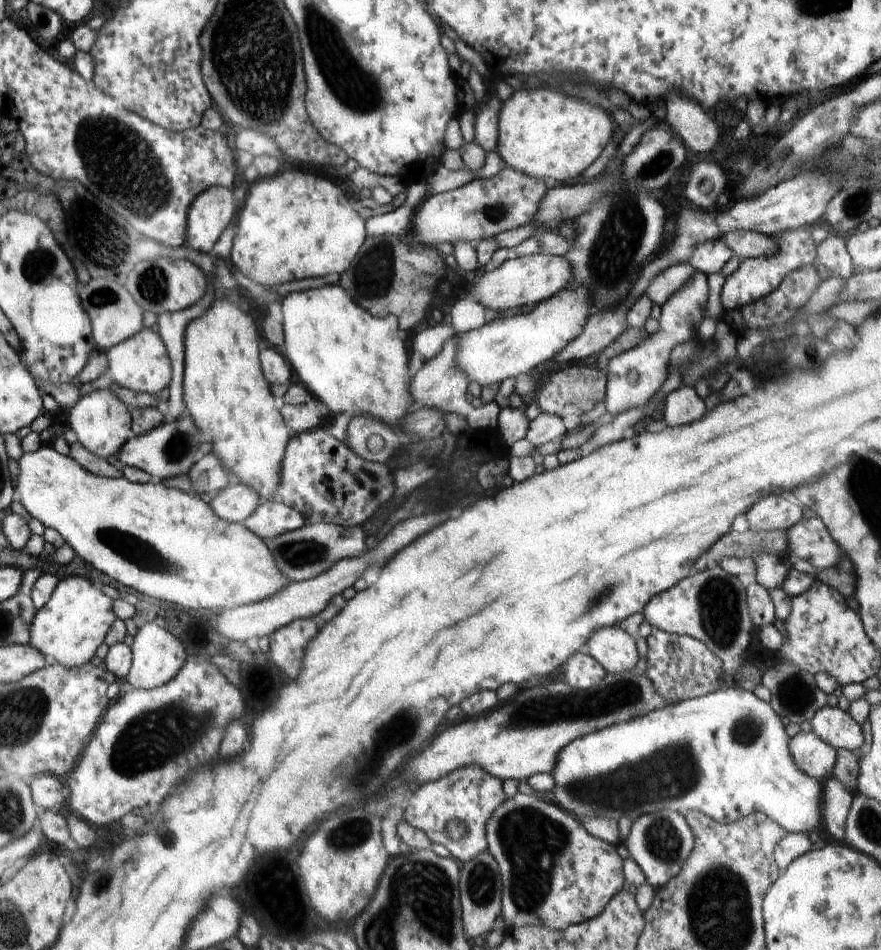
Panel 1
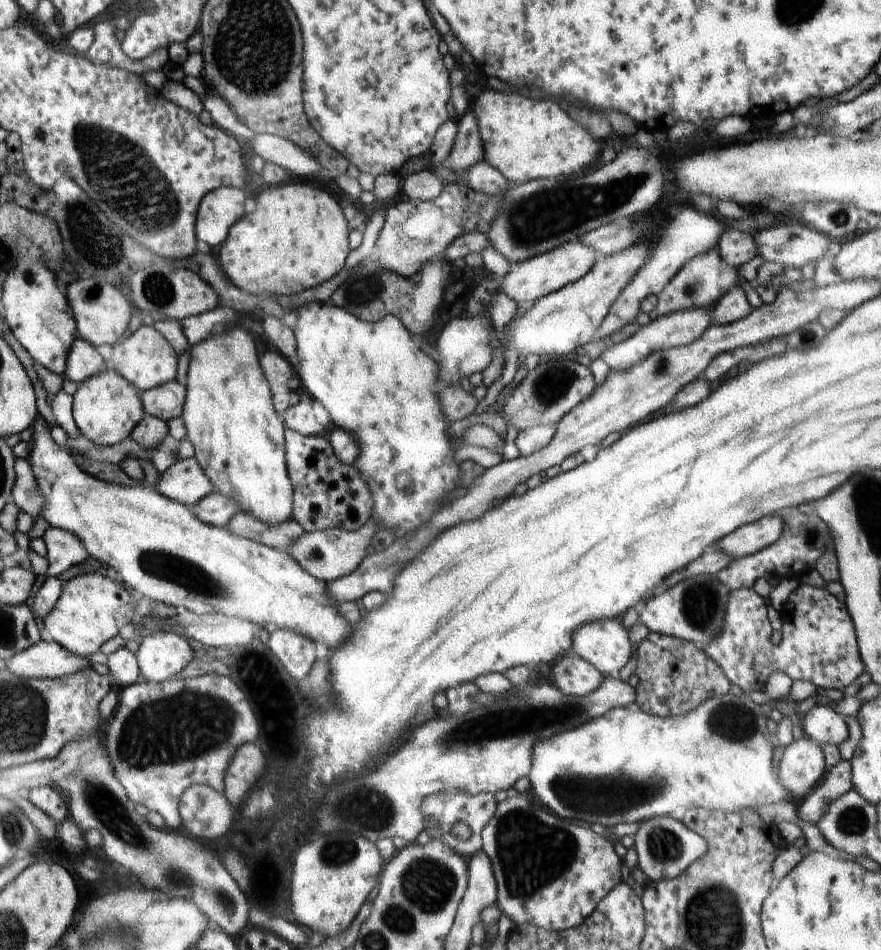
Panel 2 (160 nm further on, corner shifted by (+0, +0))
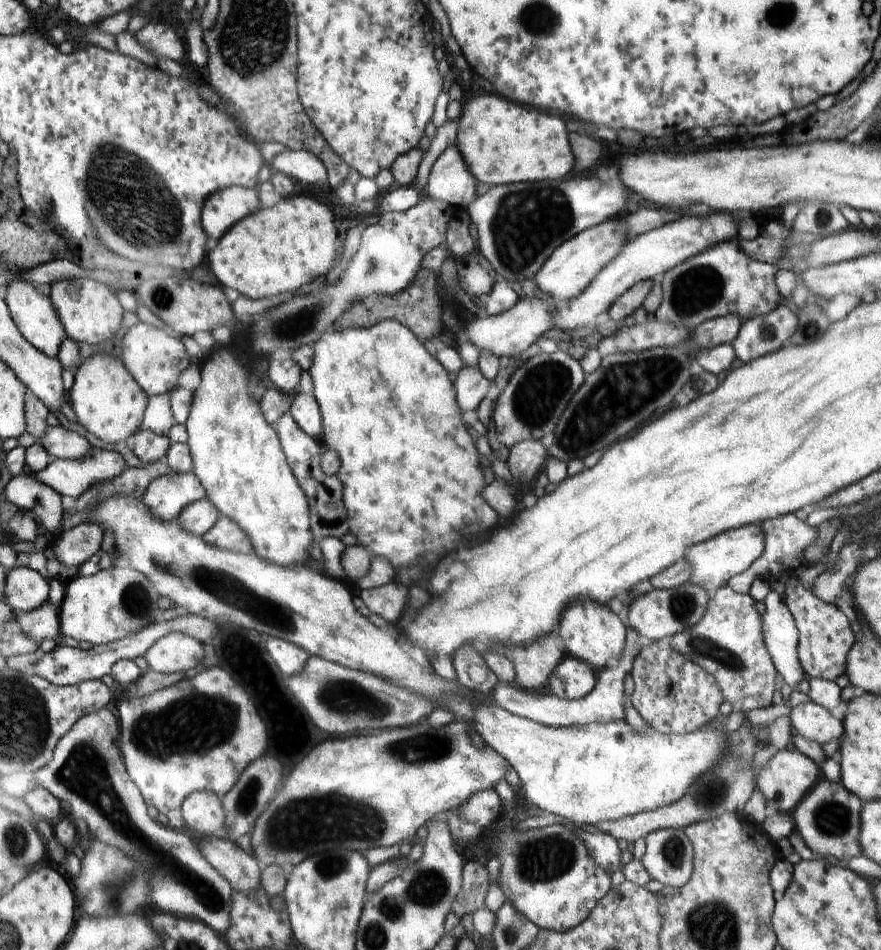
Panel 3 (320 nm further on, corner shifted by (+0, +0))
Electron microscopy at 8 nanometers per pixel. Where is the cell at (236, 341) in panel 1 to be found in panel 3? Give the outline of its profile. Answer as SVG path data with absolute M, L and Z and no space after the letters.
M220 350L220 352L216 352L216 354L213 352L209 356L206 356L204 361L200 364L201 384L194 392L189 415L184 424L188 433L187 445L193 462L193 473L198 477L200 484L204 487L206 498L212 503L212 506L218 509L220 515L231 518L236 524L239 524L243 528L248 538L251 539L251 546L254 547L253 551L259 555L260 558L279 567L299 567L309 559L309 550L313 543L308 499L302 487L298 484L296 477L292 474L290 464L286 464L286 458L284 458L284 452L282 452L283 448L280 448L281 442L279 435L274 432L274 428L270 426L270 422L264 418L263 411L259 408L260 402L253 400L248 393L248 385L250 382L246 380L246 369L238 360L232 360L232 358L236 358L236 356L230 354L228 350Z

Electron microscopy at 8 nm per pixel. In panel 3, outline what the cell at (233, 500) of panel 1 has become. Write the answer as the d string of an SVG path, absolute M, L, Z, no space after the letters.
M204 498L187 504L174 522L177 522L183 531L196 537L203 537L204 533L213 527L219 516L218 509Z

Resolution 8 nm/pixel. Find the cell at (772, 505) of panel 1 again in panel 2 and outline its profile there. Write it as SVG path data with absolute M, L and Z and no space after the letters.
M780 515L762 517L721 538L719 549L736 560L753 555L774 544L782 534L782 527L783 518Z

